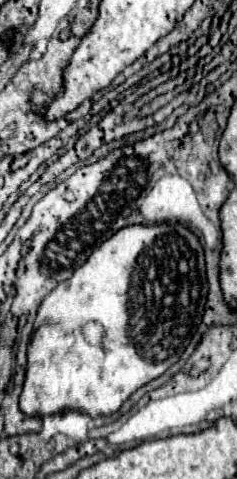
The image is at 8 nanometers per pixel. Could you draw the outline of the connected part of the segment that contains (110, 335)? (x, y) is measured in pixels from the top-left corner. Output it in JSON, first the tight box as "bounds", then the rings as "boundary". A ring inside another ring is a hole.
{"bounds":[20,222,208,418],"boundary":[[[164,222],[164,224],[152,224],[152,226],[126,226],[122,230],[118,230],[112,238],[108,238],[106,242],[102,242],[88,258],[88,262],[84,266],[80,266],[72,278],[62,284],[58,284],[40,304],[38,308],[38,316],[34,320],[34,334],[32,340],[28,344],[28,364],[26,364],[26,380],[24,380],[24,390],[20,394],[20,410],[26,416],[50,416],[50,414],[62,414],[68,410],[76,410],[76,412],[84,412],[90,414],[92,418],[96,416],[108,416],[120,410],[120,406],[144,384],[148,384],[150,380],[158,378],[160,374],[164,374],[174,362],[178,362],[178,358],[182,356],[182,352],[186,350],[186,346],[190,344],[192,336],[184,336],[184,330],[192,330],[196,332],[198,324],[202,322],[202,314],[204,314],[204,304],[206,304],[206,294],[208,294],[208,282],[206,282],[206,270],[204,270],[204,250],[198,242],[198,238],[182,224],[172,224],[172,222]],[[86,322],[100,322],[106,328],[106,338],[102,342],[102,346],[90,346],[84,338],[82,338],[82,324]]]}

